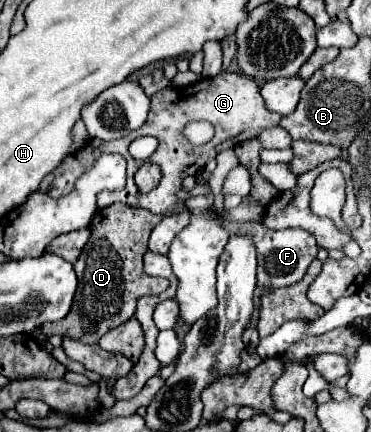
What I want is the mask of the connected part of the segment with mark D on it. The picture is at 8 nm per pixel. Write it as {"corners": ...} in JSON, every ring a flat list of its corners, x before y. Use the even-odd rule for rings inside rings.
{"corners":[[121,203,99,209,91,221,91,239,73,265,79,279,73,307,61,321,44,323,42,333,47,337,55,333,61,337,67,335,71,339,97,345,109,329,121,325,121,301,137,301,143,295,163,293,169,287,169,281,161,277,151,277,143,271,143,255,147,251,149,233,161,219,161,215,153,215,149,211],[105,235,113,241,105,241]]}

